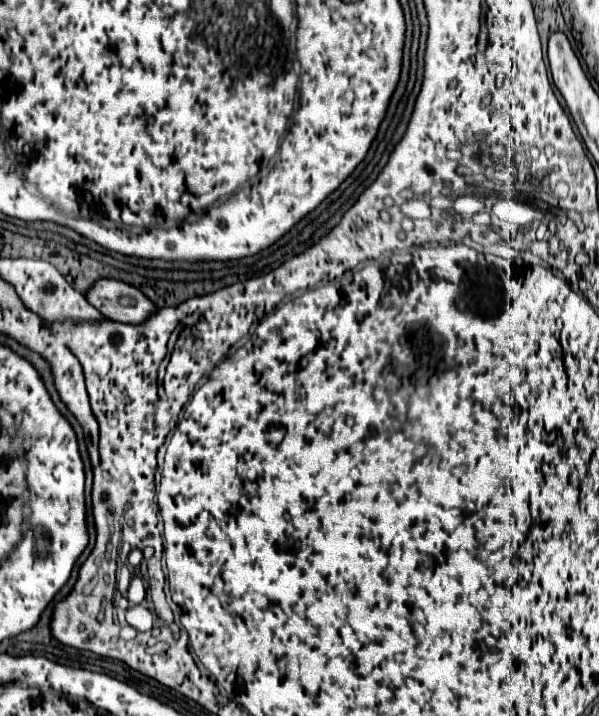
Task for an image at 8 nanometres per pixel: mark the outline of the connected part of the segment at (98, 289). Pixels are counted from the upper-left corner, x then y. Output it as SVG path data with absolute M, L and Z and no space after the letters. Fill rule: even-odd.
M97 280L87 292L87 300L101 314L123 324L145 322L149 314L157 312L157 306L141 290L117 280Z

